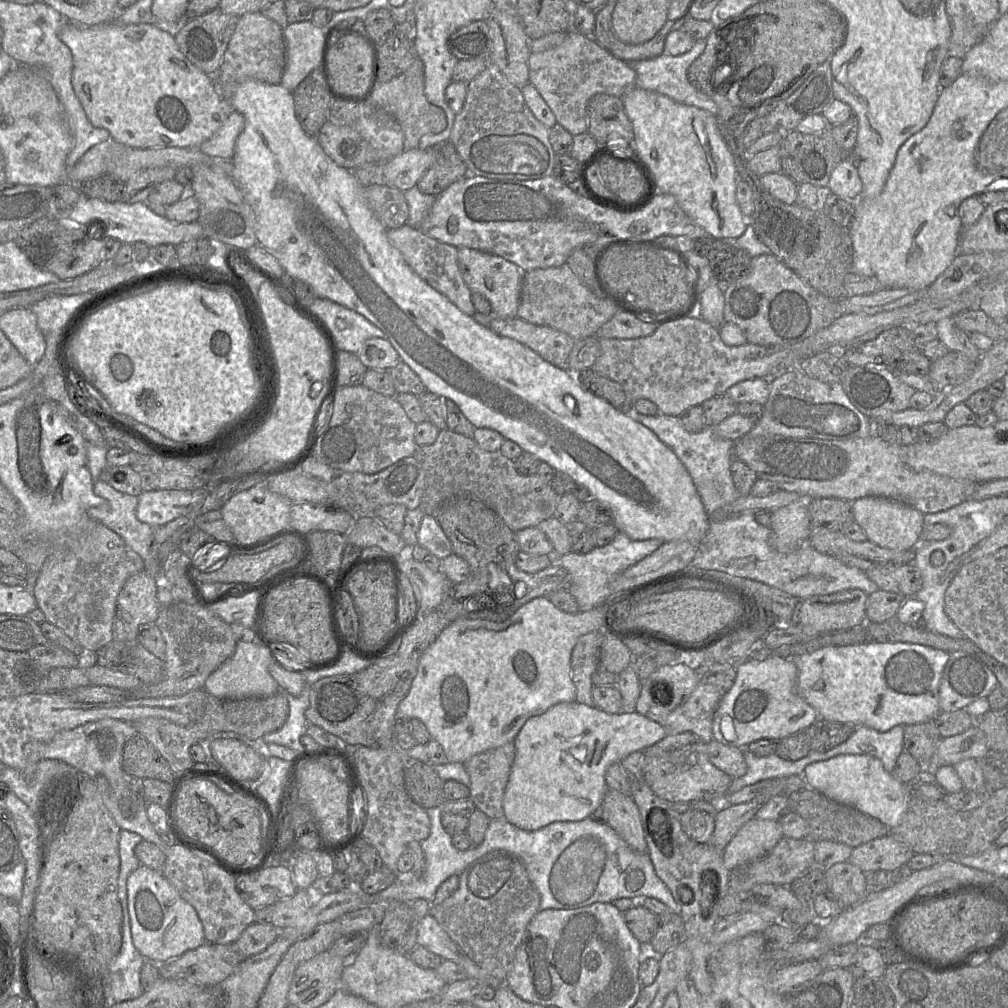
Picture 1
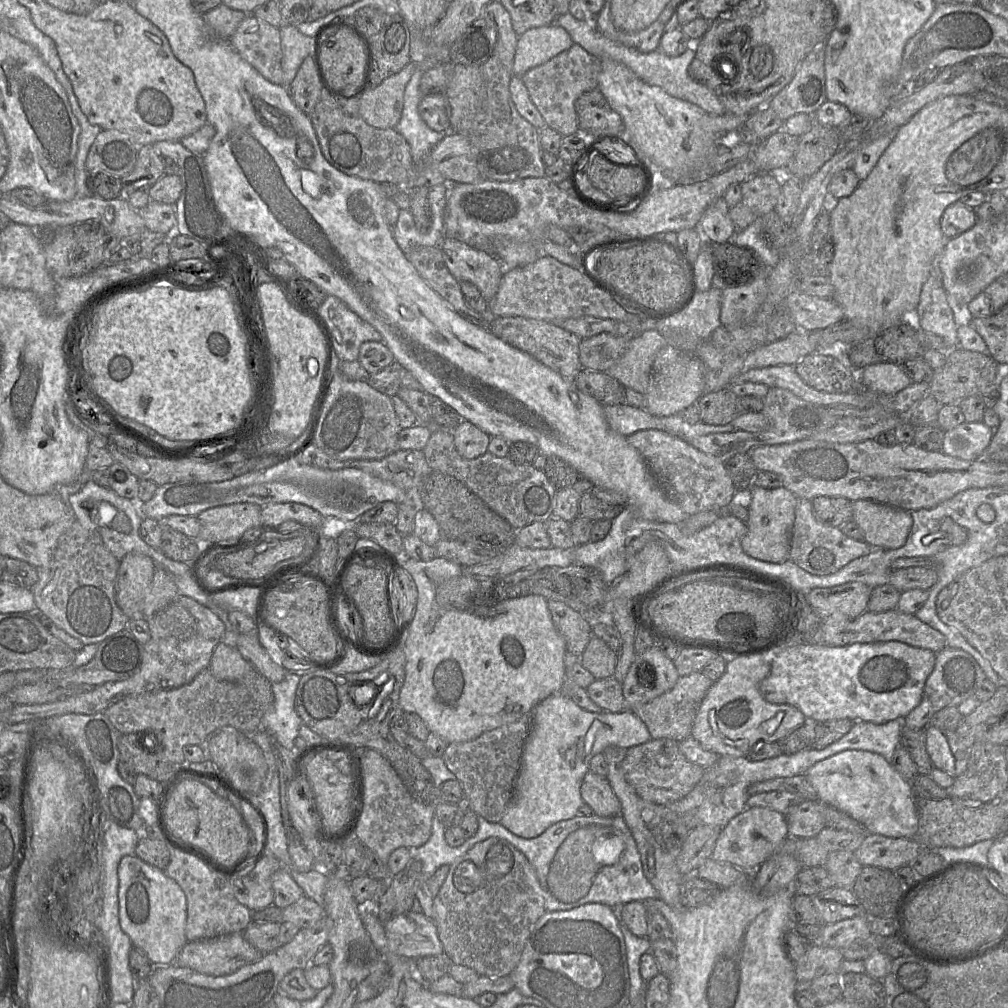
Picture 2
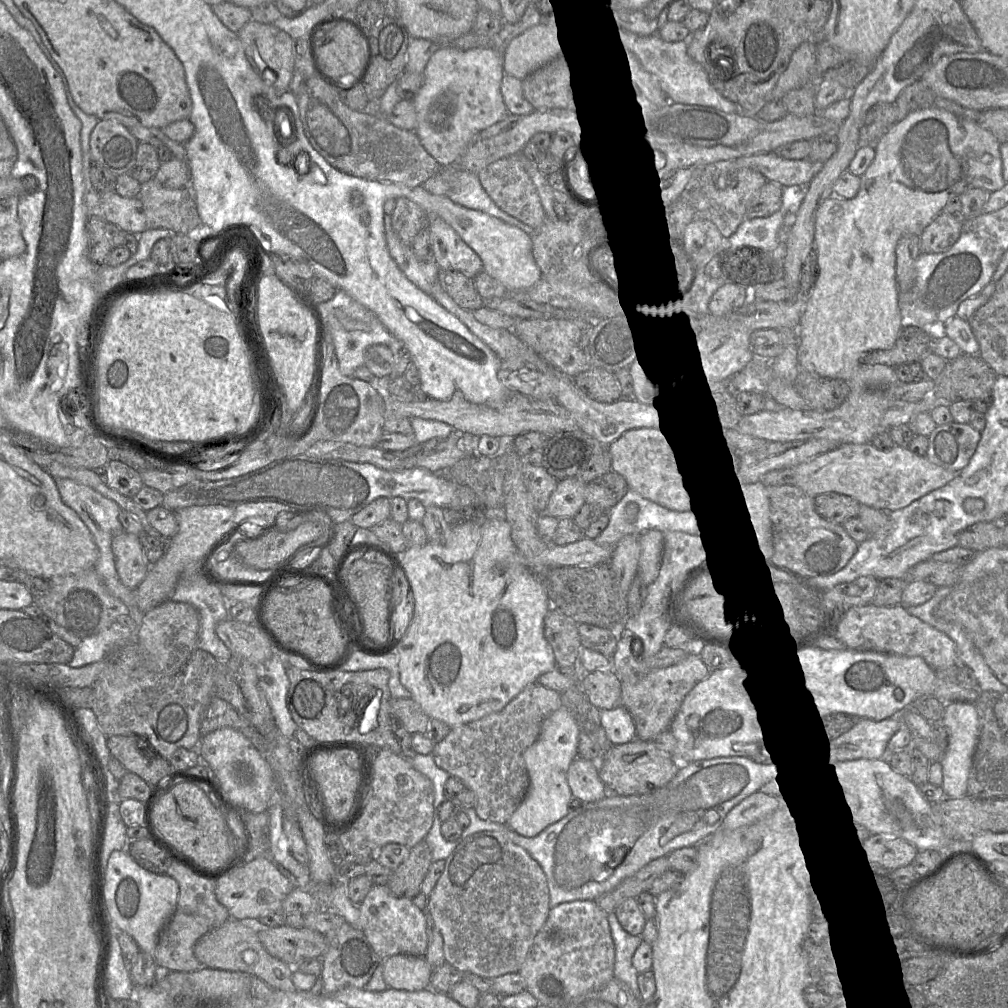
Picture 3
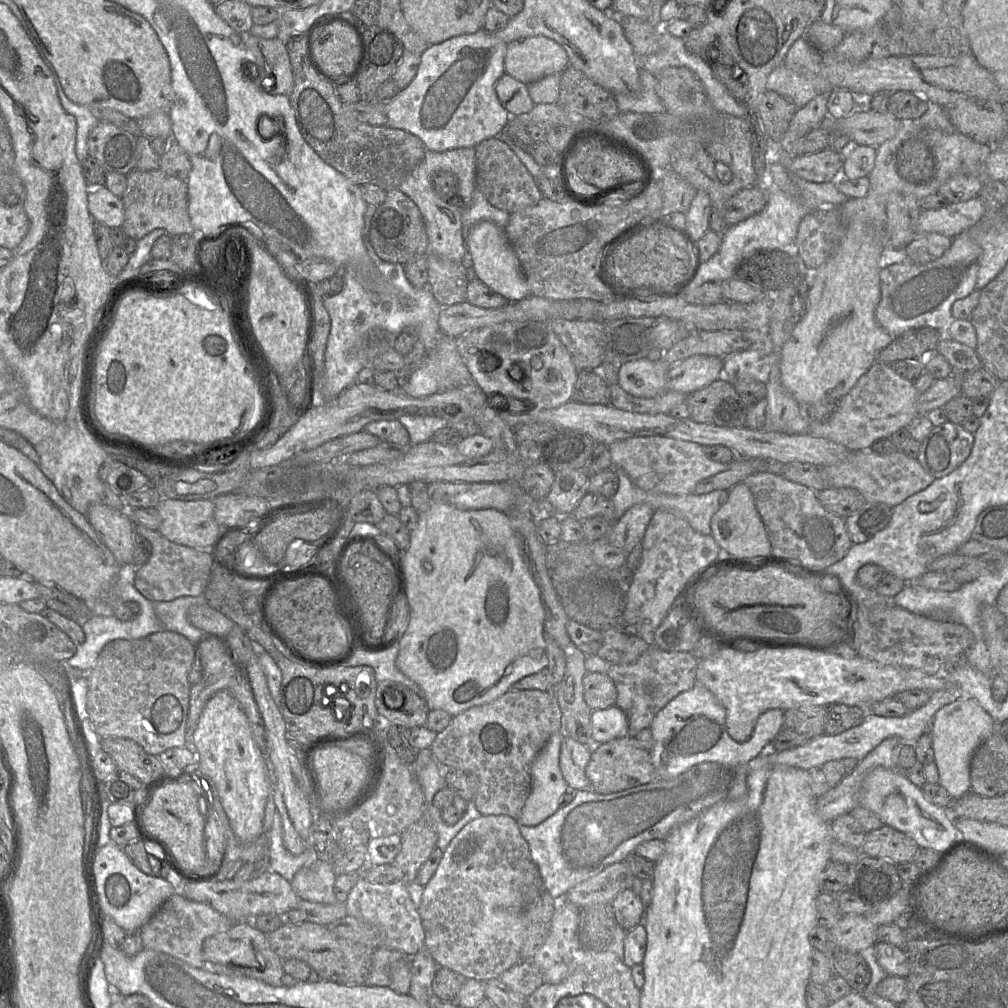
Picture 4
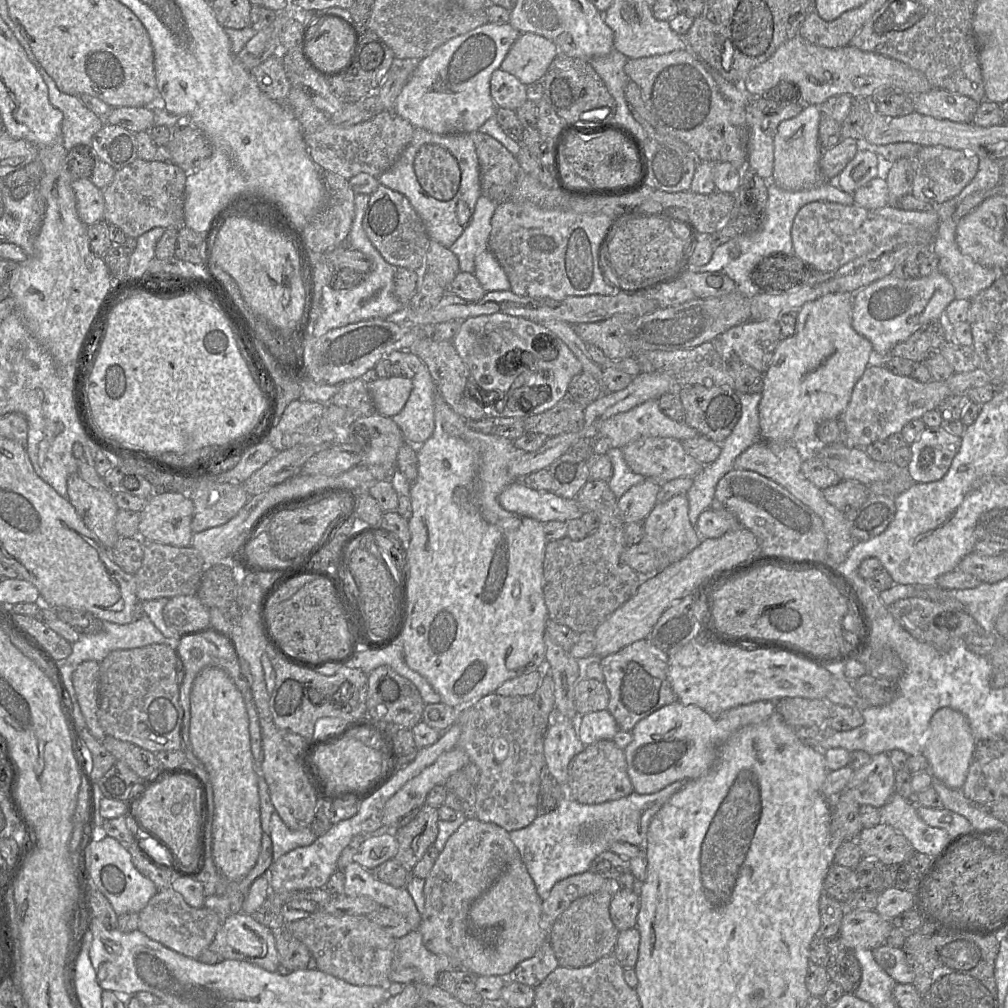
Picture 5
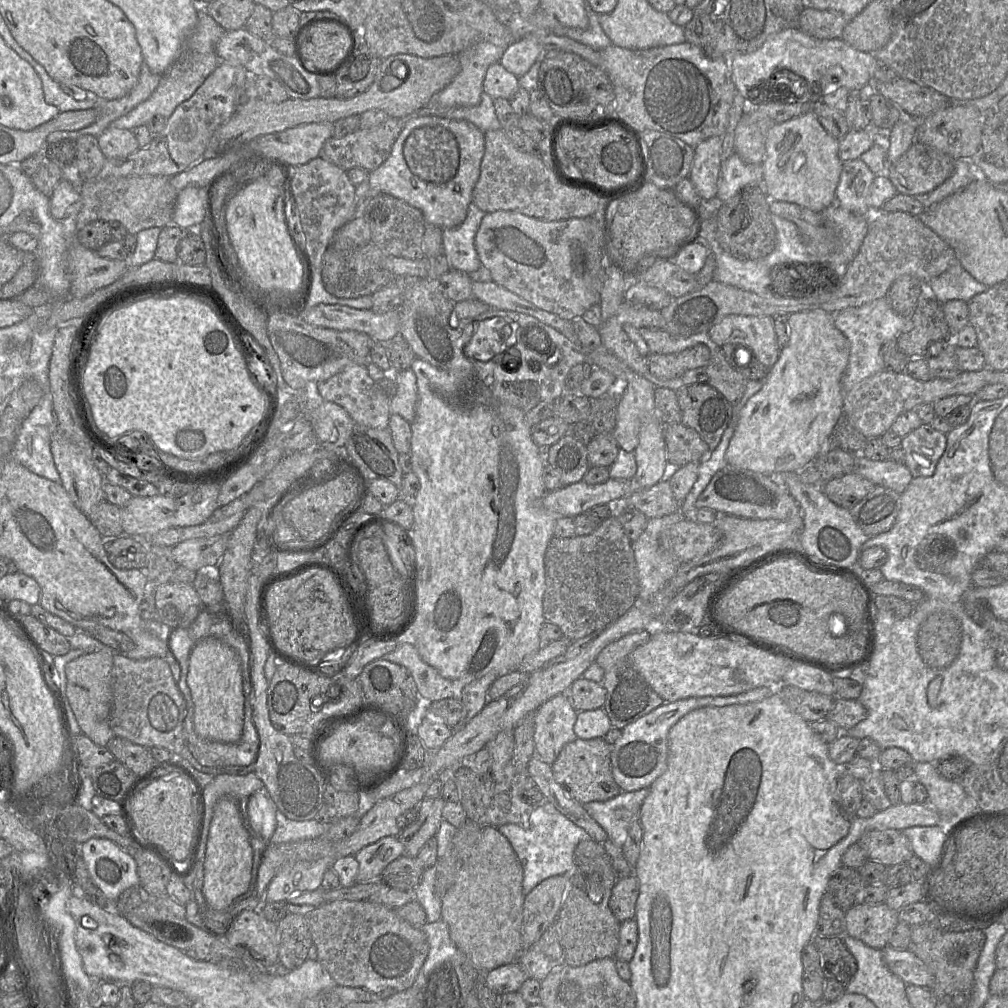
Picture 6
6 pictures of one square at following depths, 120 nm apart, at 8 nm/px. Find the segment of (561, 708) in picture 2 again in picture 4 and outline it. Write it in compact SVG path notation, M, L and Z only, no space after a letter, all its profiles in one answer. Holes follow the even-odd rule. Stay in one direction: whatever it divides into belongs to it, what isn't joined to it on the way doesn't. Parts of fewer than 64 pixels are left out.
M615 705L606 709L593 710L591 712L591 726L592 726L592 741L594 742L594 745L589 745L589 747L596 746L595 744L603 744L605 742L608 742L614 739L626 737L628 733L627 717L624 714L624 712ZM563 731L554 733L531 764L531 791L521 815L516 820L519 826L535 827L552 816L560 808L560 799L569 789L559 766L561 744L565 737L566 734Z

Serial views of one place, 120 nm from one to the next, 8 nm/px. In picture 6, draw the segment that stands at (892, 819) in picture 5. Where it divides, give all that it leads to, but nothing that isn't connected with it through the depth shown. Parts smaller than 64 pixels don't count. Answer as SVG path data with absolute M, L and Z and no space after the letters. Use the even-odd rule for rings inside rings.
M945 826L909 827L902 833L909 839L914 855L929 866L936 862L948 838Z

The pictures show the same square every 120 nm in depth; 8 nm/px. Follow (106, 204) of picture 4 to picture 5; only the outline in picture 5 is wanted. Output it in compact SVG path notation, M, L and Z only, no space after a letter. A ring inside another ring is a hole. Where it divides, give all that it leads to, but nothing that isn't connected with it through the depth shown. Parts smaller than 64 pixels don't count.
M73 178L71 183L76 197L77 213L83 223L90 225L104 219L104 198L89 178Z

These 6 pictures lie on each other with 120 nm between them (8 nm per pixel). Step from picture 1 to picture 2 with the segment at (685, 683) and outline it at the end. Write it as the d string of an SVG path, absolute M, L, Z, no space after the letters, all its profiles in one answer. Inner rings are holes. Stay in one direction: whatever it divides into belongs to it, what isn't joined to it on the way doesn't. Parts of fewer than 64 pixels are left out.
M654 645L637 655L621 683L626 709L641 706L674 687L680 675L673 664Z

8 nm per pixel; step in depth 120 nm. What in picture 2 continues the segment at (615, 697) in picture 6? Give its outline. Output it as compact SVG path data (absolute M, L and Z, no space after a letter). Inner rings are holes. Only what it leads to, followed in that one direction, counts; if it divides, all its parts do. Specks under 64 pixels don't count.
M693 672L680 676L674 687L659 697L626 710L631 710L645 723L652 739L667 738L680 742L691 737L694 719L712 684L702 672Z

